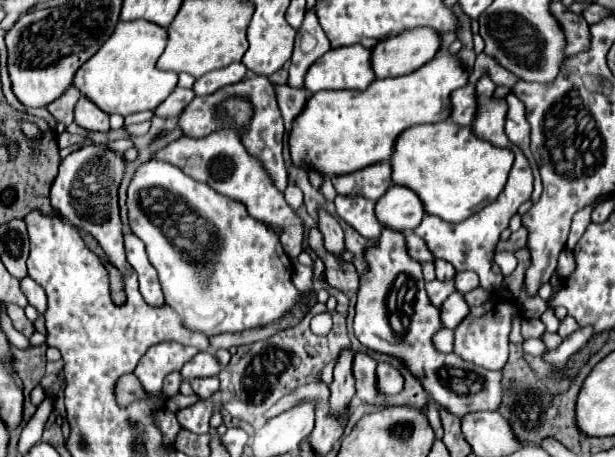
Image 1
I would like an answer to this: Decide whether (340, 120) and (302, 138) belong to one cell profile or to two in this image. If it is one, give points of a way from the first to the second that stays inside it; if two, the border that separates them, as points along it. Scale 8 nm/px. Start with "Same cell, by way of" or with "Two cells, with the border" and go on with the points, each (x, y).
Same cell, by way of (320, 130)

